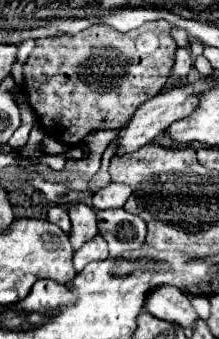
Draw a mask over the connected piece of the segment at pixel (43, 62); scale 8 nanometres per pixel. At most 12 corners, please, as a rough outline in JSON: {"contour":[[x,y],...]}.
{"contour":[[171,28],[37,40],[23,92],[47,134],[125,128],[169,82]]}

